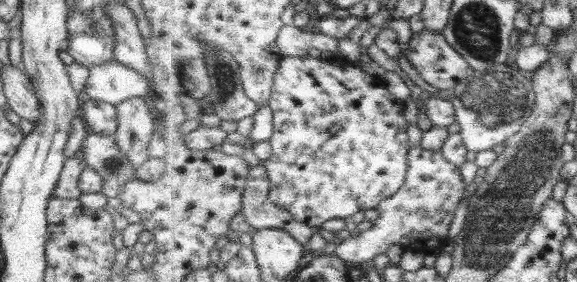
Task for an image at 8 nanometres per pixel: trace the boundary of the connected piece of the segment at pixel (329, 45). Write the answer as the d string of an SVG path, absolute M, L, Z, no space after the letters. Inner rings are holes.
M284 25L278 38L278 51L282 57L304 57L309 49L316 49L319 52L339 53L339 38L327 36L325 33L311 28L297 28Z

